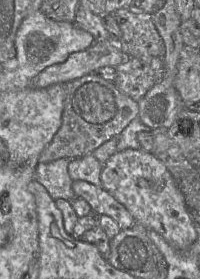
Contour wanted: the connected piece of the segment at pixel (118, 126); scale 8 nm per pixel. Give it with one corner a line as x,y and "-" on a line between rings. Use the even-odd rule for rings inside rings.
88,74
67,85
62,123
52,141
39,156
39,163
61,158
78,158
91,154
98,147
121,132
139,115
137,101
121,93
111,81
96,74

